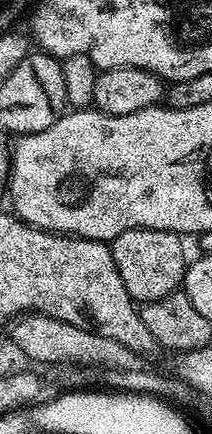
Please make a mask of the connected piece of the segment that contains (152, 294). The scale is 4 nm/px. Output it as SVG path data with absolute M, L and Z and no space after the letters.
M125 230L120 236L113 238L110 251L116 264L116 272L120 272L120 280L124 282L124 288L135 303L145 304L160 300L160 296L168 296L181 287L188 265L182 242L183 239L170 230Z

